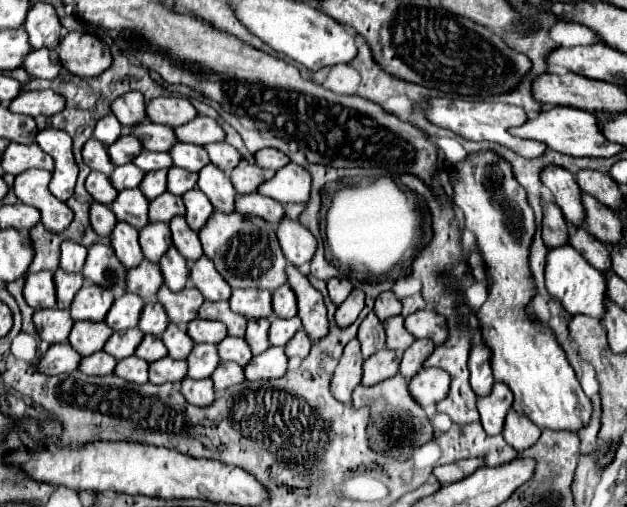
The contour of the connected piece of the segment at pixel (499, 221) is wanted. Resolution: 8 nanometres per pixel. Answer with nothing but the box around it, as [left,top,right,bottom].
[452,150,592,432]

